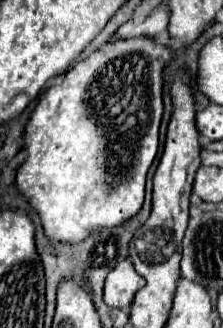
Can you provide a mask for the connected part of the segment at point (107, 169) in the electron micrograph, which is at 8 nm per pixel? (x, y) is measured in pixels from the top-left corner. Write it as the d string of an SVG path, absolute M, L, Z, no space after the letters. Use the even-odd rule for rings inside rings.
M137 36L137 38L125 38L125 40L113 40L105 42L101 48L97 48L93 54L87 58L79 60L75 66L71 66L59 84L53 84L37 102L27 128L25 128L25 150L27 150L27 160L19 166L17 170L17 188L29 198L33 208L39 212L45 234L49 236L51 242L81 242L89 234L101 230L101 228L113 228L119 226L121 222L129 220L141 210L143 196L145 196L145 176L149 166L153 164L159 148L159 126L163 118L163 68L167 62L173 60L173 52L165 44L155 44L151 36Z

